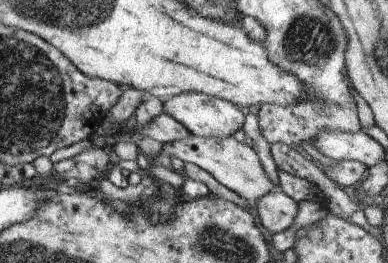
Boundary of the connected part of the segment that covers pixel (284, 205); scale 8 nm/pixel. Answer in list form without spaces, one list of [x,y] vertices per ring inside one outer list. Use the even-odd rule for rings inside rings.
[[[278,188],[260,197],[252,203],[252,205],[254,204],[255,219],[259,219],[261,227],[272,234],[286,230],[293,223],[293,217],[297,213],[297,202],[293,198],[287,197]]]

